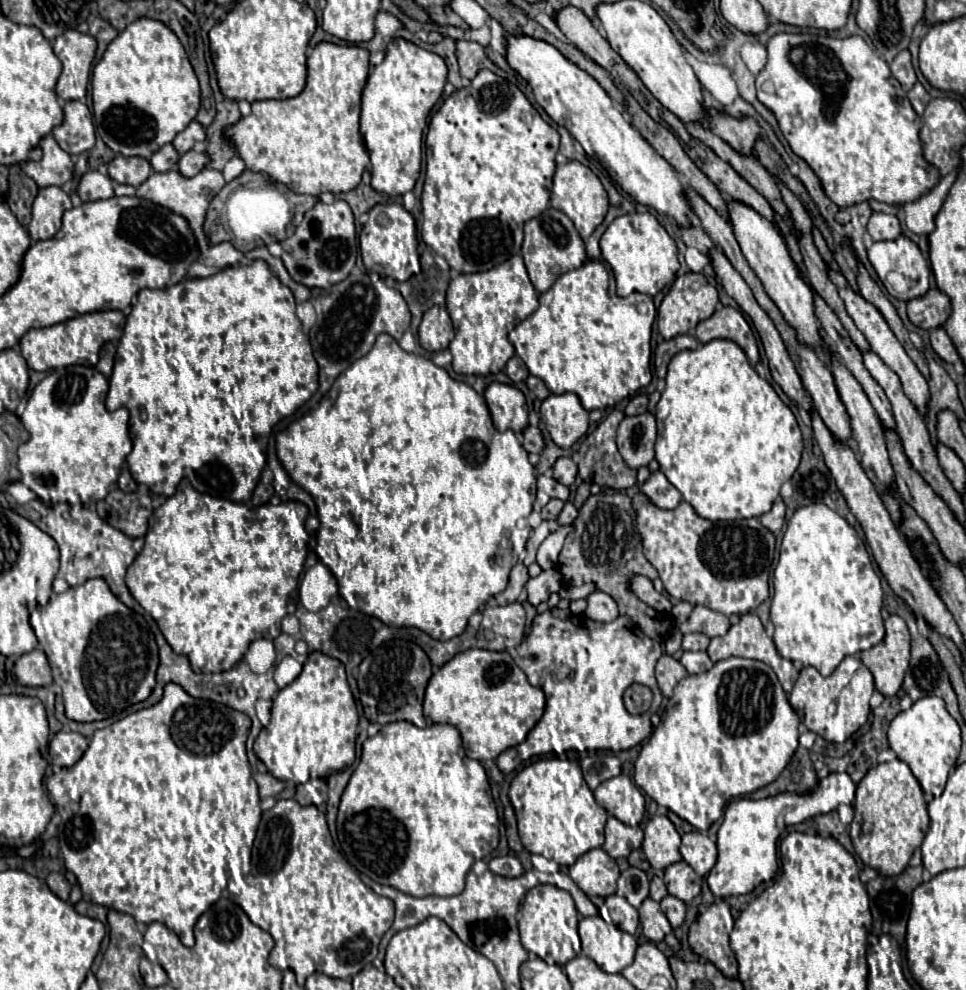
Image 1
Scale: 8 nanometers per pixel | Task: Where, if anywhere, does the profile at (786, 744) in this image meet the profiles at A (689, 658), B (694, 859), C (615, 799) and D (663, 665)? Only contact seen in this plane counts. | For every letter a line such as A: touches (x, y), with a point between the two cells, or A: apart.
A: touches (703, 672)
B: touches (699, 831)
C: touches (638, 787)
D: touches (677, 684)

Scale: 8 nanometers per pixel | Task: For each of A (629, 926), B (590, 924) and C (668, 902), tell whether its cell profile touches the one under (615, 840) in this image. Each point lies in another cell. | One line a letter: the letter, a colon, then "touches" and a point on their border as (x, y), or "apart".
A: apart
B: apart
C: apart

